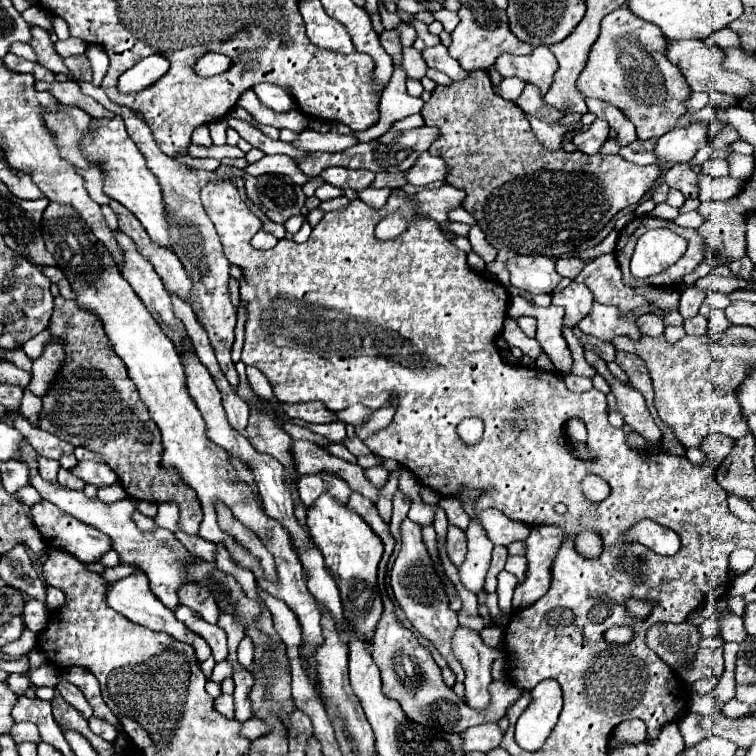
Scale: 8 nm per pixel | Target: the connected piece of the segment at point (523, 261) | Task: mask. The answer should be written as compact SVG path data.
M516 255L506 263L514 287L530 293L552 293L562 277L554 269L554 259L542 255Z

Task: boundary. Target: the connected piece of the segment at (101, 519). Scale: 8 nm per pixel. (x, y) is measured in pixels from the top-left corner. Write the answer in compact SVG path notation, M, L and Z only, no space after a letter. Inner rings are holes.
M26 441L20 443L20 449L14 453L12 459L14 461L22 461L22 463L28 465L30 485L42 495L42 499L52 501L54 505L58 505L68 515L80 519L82 523L88 523L90 527L96 527L104 535L108 535L110 543L112 543L112 549L120 555L120 563L128 563L128 565L134 565L138 569L142 569L148 575L148 579L150 579L150 587L152 587L154 595L168 609L174 611L174 593L178 591L178 587L186 579L186 565L192 565L194 557L188 555L188 551L184 551L184 547L176 541L176 537L170 531L156 529L156 531L140 533L136 529L136 525L132 523L132 511L136 509L136 501L134 499L122 499L122 501L116 501L116 503L108 505L108 503L102 503L98 497L88 499L82 491L66 489L58 481L42 479L40 473L38 473L38 455L36 455L34 447L28 445Z

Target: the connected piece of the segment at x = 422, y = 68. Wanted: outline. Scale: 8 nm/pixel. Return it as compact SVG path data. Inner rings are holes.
M408 47L408 49L404 49L402 67L406 69L406 75L408 75L410 79L422 77L422 75L426 73L426 69L428 69L428 65L426 65L426 61L424 61L422 53L420 53L418 49L414 49L414 47Z

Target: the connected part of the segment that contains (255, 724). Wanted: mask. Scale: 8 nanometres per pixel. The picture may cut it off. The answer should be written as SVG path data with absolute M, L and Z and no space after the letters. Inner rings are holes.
M252 717L250 721L246 721L246 723L242 723L242 727L240 727L240 733L244 735L244 737L248 737L248 739L256 739L256 737L260 737L260 733L264 733L266 731L266 725L260 721L260 719L256 719L256 717Z

